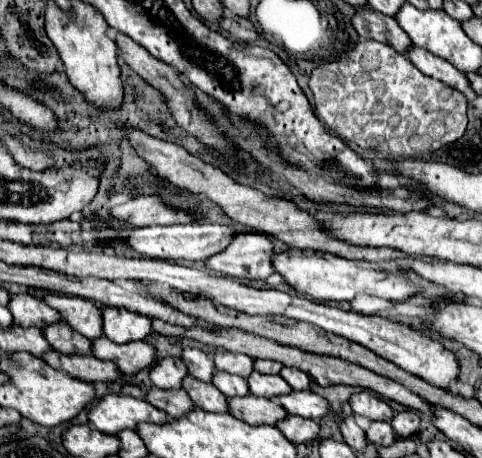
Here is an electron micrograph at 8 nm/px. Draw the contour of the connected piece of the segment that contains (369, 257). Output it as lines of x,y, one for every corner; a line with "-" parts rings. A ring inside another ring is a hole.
126,128
126,136
130,140
130,144
136,148
138,156
142,156
150,166
154,166
158,170
160,176
164,176
168,182
176,184
178,188
202,194
206,198
210,198
212,202
216,202
234,222
240,222
248,228
256,228
264,234
270,234
282,242
286,242
290,248
310,248
310,250
320,250
320,252
332,252
348,259
361,260
368,262
384,262
396,260
396,258
408,258
408,254
394,250
388,247
369,247
356,246
348,244
344,241
334,238
334,236
318,236
316,232
322,232
322,226
318,222
318,218
314,218
312,214
300,210
296,204
282,200
282,198
270,198
254,188
242,186
238,182
234,182
230,176
226,176
222,170
202,162
200,158
188,154
184,148
172,144
172,142
164,142
158,138
152,138
148,134
144,134
138,128
-
272,232
282,232
272,234
-
298,232
298,234
296,234

